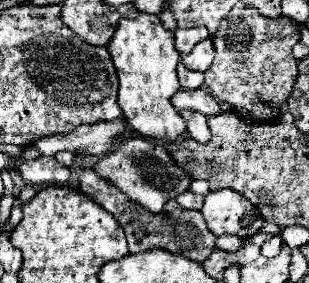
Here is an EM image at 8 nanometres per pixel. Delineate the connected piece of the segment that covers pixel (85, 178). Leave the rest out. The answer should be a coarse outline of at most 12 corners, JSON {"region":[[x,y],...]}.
{"region":[[94,169],[78,185],[116,217],[130,253],[160,247],[202,263],[216,249],[202,213],[176,199],[150,213]]}

